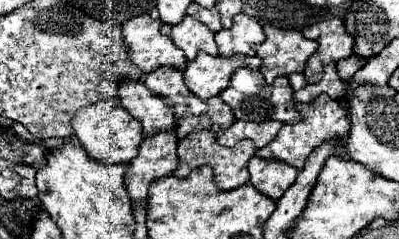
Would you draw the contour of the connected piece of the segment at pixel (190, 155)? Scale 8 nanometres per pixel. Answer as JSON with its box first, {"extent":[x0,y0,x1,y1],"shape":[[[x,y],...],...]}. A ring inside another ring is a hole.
{"extent":[176,131,254,191],"shape":[[[198,131],[198,133],[190,133],[184,139],[180,139],[178,143],[178,155],[180,155],[180,171],[176,171],[176,177],[188,177],[190,169],[202,167],[202,165],[210,165],[214,169],[214,181],[220,189],[228,191],[240,185],[246,185],[250,181],[250,173],[248,173],[248,161],[254,155],[254,143],[244,139],[240,143],[236,143],[234,147],[222,147],[216,143],[216,135],[212,131]]]}

